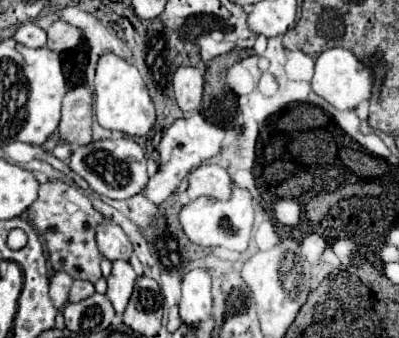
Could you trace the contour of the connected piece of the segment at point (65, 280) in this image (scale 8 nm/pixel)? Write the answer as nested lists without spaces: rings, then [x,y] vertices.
[[[57,271],[51,277],[51,285],[49,285],[49,297],[53,301],[53,305],[57,309],[61,309],[67,303],[67,295],[69,295],[69,287],[73,283],[73,277],[65,271]]]

